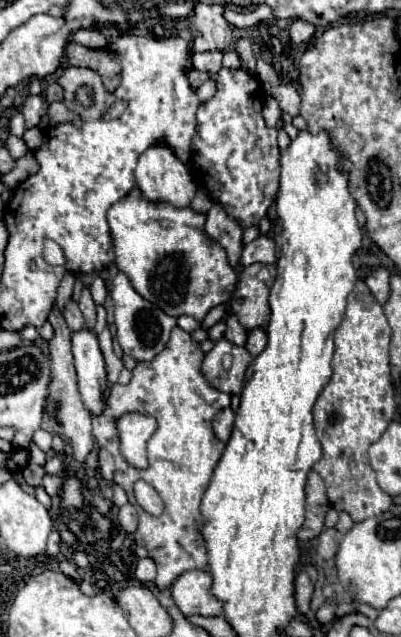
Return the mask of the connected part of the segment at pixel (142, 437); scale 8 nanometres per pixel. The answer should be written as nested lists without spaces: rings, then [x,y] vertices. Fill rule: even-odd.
[[[124,413],[116,419],[122,457],[136,469],[148,469],[146,443],[156,431],[156,419],[146,413]]]

